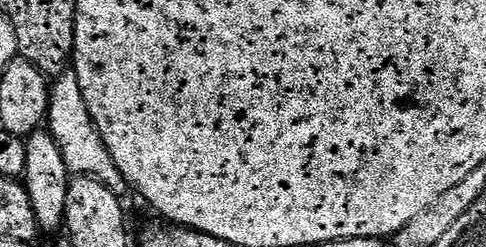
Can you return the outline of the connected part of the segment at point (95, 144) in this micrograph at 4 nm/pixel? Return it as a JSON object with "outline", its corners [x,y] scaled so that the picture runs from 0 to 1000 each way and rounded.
{"outline":[[[134,320],[117,324],[111,344],[119,368],[109,381],[109,417],[101,445],[103,510],[107,506],[105,567],[121,591],[142,704],[167,700],[167,721],[208,733],[218,757],[226,757],[226,773],[235,773],[235,789],[243,789],[249,806],[261,802],[261,781],[267,781],[265,741],[239,672],[210,547],[198,526],[163,324]]]}

